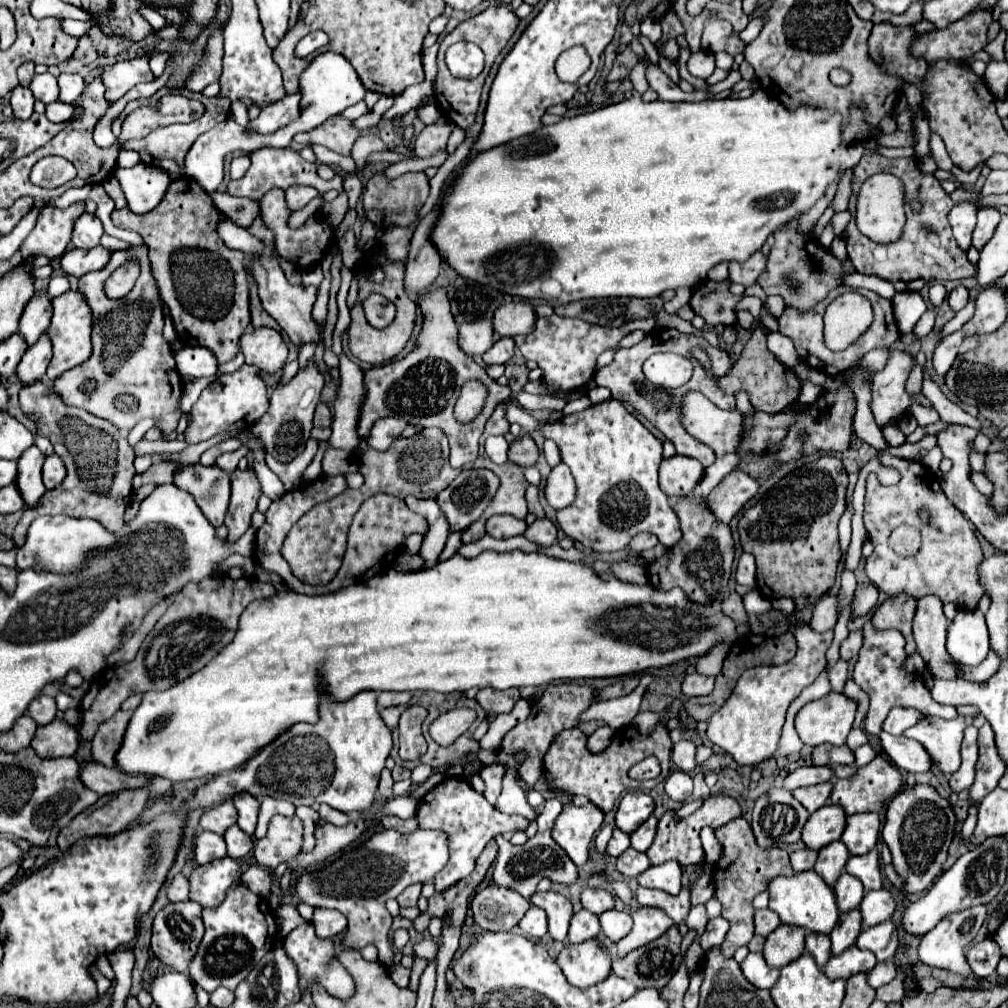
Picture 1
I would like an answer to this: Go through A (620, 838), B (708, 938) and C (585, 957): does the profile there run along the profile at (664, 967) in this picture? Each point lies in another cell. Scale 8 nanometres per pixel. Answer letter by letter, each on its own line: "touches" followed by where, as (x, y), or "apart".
A: apart
B: apart
C: touches (611, 963)

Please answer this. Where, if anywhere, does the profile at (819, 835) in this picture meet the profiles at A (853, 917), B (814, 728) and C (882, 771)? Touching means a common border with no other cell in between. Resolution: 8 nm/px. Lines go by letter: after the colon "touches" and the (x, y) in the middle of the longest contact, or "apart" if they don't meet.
A: apart
B: apart
C: touches (839, 806)

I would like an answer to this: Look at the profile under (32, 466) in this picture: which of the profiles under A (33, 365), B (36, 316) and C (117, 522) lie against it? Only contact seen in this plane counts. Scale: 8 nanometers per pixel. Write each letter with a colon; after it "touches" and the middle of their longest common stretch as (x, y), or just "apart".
A: apart
B: apart
C: touches (37, 502)

